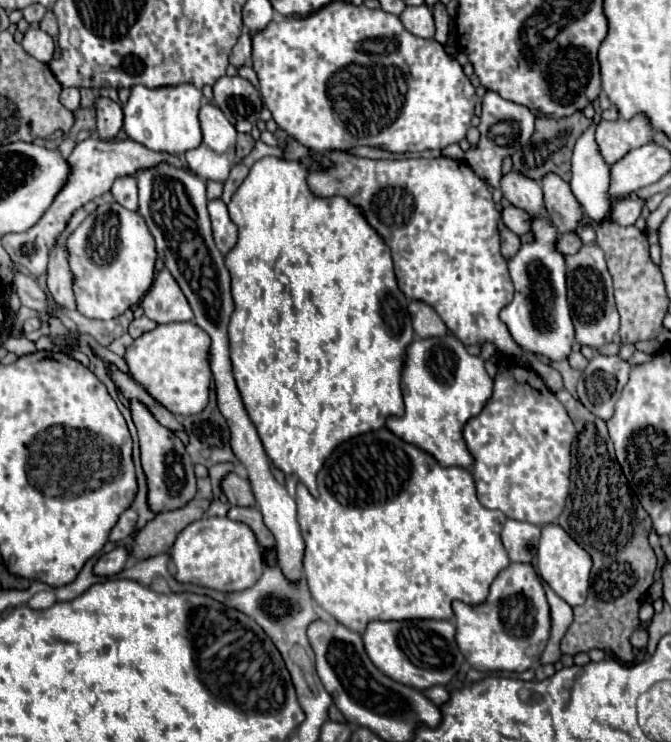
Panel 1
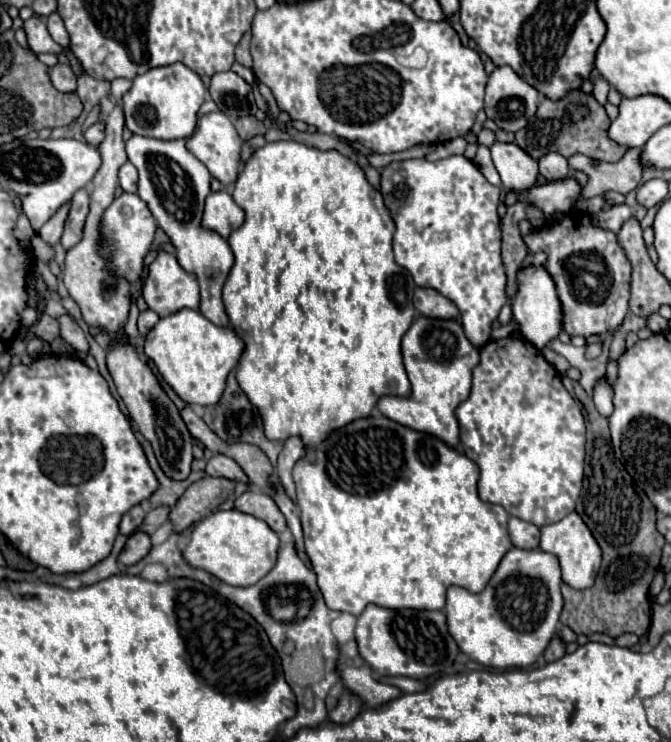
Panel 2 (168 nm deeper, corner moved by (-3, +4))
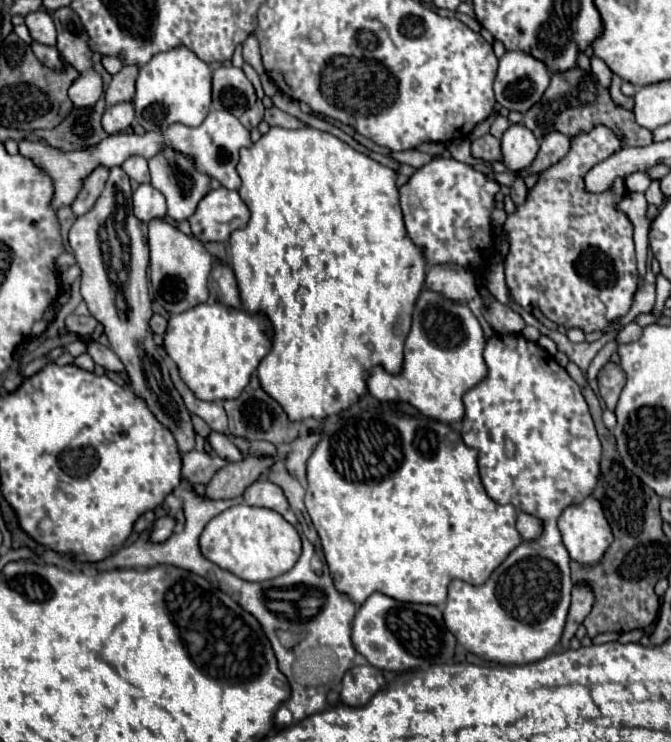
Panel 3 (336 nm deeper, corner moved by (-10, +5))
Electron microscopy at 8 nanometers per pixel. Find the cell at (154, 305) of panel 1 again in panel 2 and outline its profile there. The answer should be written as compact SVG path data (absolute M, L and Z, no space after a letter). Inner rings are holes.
M160 252L148 266L142 296L158 316L176 314L182 308L198 310L200 290L194 276L186 274L174 254Z

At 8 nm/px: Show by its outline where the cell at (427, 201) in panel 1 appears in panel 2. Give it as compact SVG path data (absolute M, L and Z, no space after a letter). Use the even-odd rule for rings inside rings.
M450 156L450 158L444 158L444 160L436 160L436 162L430 162L426 158L418 158L418 160L404 160L404 162L392 162L388 166L384 166L380 170L380 192L382 192L382 198L384 198L384 206L388 208L394 224L396 224L396 232L394 232L394 258L396 262L406 268L416 286L424 286L424 288L434 288L436 292L440 292L444 298L448 298L450 302L456 304L456 308L460 310L460 324L464 328L464 334L466 338L474 344L474 346L484 346L488 342L488 336L490 336L490 328L492 328L492 322L498 318L502 306L508 302L508 296L506 296L506 270L504 270L504 262L502 262L502 256L500 256L500 216L498 216L498 202L500 202L500 188L492 186L484 174L478 170L478 166L468 160L466 156Z

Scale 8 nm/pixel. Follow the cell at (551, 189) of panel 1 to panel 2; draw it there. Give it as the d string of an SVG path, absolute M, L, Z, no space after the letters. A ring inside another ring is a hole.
M546 154L544 158L540 158L538 164L540 164L540 174L552 182L566 180L570 176L568 162L560 158L560 154Z

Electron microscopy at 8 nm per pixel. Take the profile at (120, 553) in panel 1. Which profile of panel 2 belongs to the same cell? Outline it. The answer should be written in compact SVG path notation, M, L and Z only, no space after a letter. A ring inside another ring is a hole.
M134 532L132 536L128 536L124 550L118 556L118 564L122 566L132 566L136 562L140 562L150 550L150 536L144 532Z

